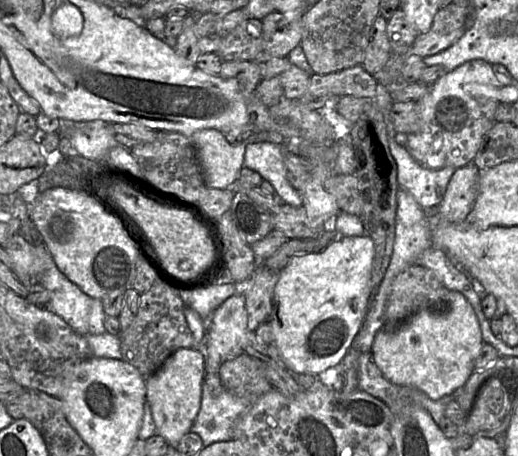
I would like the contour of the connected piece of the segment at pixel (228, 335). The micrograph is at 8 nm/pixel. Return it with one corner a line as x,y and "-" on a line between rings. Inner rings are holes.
243,293
226,299
209,317
205,344
224,360
245,353
248,333
248,314

